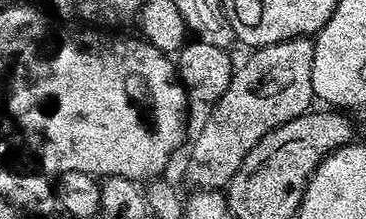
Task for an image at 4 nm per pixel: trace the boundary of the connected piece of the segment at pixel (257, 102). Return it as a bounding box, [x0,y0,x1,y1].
[184,37,314,190]

